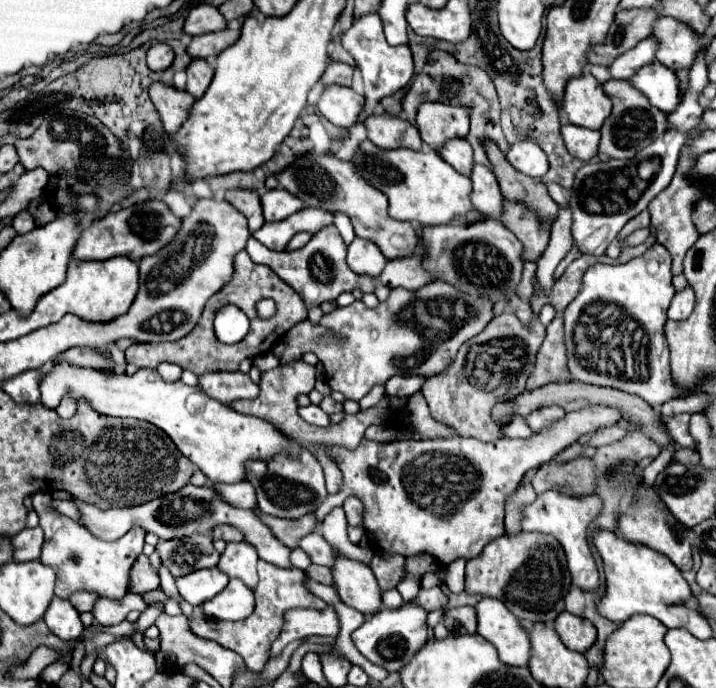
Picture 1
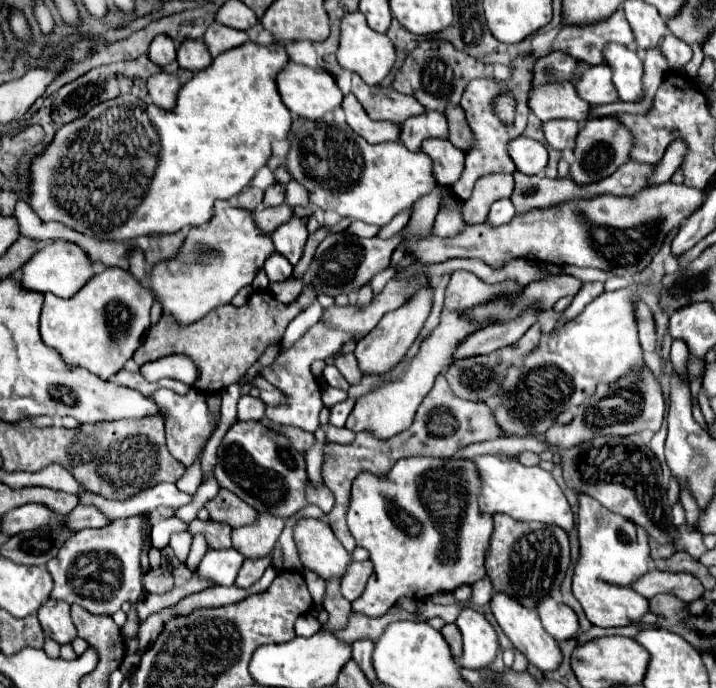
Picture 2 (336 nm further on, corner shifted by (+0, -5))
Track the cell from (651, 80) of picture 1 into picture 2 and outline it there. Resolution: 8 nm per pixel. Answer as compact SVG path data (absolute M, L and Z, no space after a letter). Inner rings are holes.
M608 44L604 50L606 64L612 66L612 82L618 90L618 96L624 102L640 102L644 98L644 66L634 48L624 48L620 44Z

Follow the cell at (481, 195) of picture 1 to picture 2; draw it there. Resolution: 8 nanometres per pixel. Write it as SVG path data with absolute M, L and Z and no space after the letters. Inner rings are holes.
M424 140L422 150L436 162L436 180L440 186L452 186L464 172L466 154L454 148L448 140Z

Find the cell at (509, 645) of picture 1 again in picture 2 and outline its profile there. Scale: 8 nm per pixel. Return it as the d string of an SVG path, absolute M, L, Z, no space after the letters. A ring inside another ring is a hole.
M464 608L460 612L456 626L460 628L464 638L464 654L460 658L460 664L470 670L488 668L500 650L494 626L486 620L484 614L472 608Z

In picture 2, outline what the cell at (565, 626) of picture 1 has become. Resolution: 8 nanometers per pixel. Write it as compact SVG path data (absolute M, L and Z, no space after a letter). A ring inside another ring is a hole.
M544 598L538 606L538 616L550 636L554 636L556 642L570 640L578 634L578 616L574 610L566 604L558 604L552 598Z

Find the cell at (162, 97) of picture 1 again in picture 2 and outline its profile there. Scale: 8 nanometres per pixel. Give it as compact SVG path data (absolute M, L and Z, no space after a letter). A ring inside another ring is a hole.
M178 70L176 74L158 72L152 78L148 78L148 94L152 102L164 110L172 110L176 106L176 98L180 88L192 78L192 72Z

